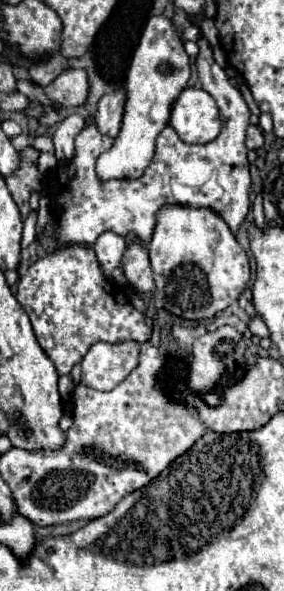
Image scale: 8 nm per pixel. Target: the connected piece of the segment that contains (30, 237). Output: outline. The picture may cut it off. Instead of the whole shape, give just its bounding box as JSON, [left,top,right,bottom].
[22,211,38,247]

